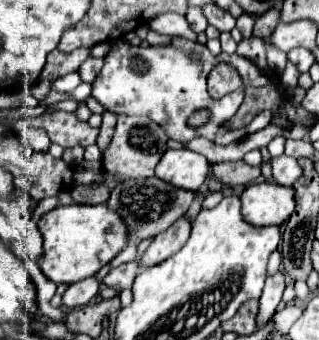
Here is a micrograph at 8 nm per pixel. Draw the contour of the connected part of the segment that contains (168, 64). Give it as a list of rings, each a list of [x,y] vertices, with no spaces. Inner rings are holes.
[[[120,38],[112,44],[112,50],[104,58],[104,66],[102,66],[100,74],[96,76],[96,80],[92,84],[92,96],[108,112],[128,114],[128,116],[136,114],[136,116],[152,118],[156,124],[164,126],[166,134],[172,140],[190,142],[192,138],[204,136],[204,138],[212,140],[214,144],[226,146],[226,144],[232,144],[232,142],[240,142],[248,134],[258,132],[258,130],[262,130],[270,124],[272,112],[264,110],[244,128],[228,128],[226,126],[226,120],[230,120],[242,104],[244,88],[246,86],[264,86],[266,82],[268,82],[268,78],[264,74],[260,74],[260,70],[250,60],[240,58],[238,54],[234,54],[234,56],[228,56],[228,54],[212,56],[206,46],[202,46],[198,42],[190,42],[186,38],[176,38],[166,48],[160,48],[160,46],[132,46],[126,38]],[[220,62],[230,64],[232,68],[236,68],[236,72],[240,74],[244,86],[230,92],[230,94],[226,94],[220,100],[214,100],[214,98],[210,98],[210,94],[206,90],[206,80],[208,80],[208,74],[212,72],[212,68],[218,66]],[[198,108],[212,110],[212,118],[206,126],[192,130],[192,128],[186,126],[186,120]]]

